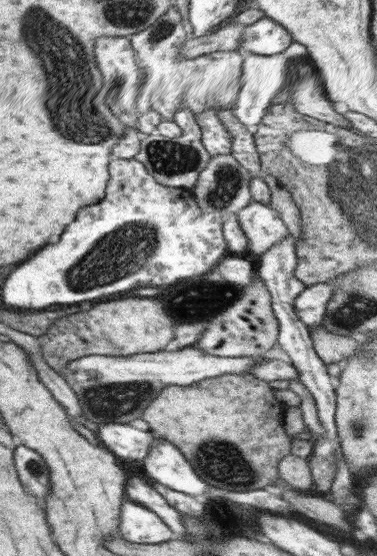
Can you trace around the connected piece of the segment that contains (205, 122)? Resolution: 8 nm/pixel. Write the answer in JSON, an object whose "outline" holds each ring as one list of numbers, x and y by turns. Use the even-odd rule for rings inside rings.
{"outline":[[213,106,207,110,195,112,195,123,201,131,200,142,210,157,215,155,227,155,231,151,231,136,225,130,225,126,219,122,219,109,227,109,227,106]]}

